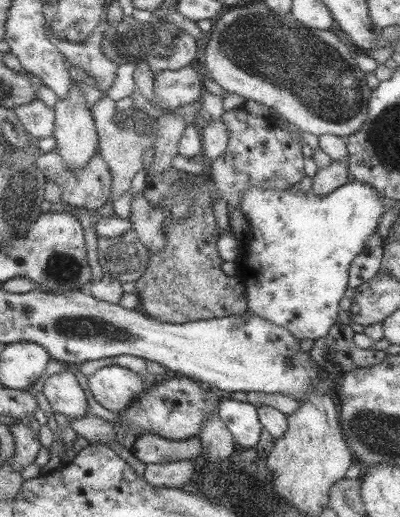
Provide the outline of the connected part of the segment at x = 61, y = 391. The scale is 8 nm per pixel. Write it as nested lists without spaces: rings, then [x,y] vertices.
[[[68,369],[47,377],[42,392],[52,407],[53,414],[58,413],[72,419],[79,419],[88,414],[84,392]]]

